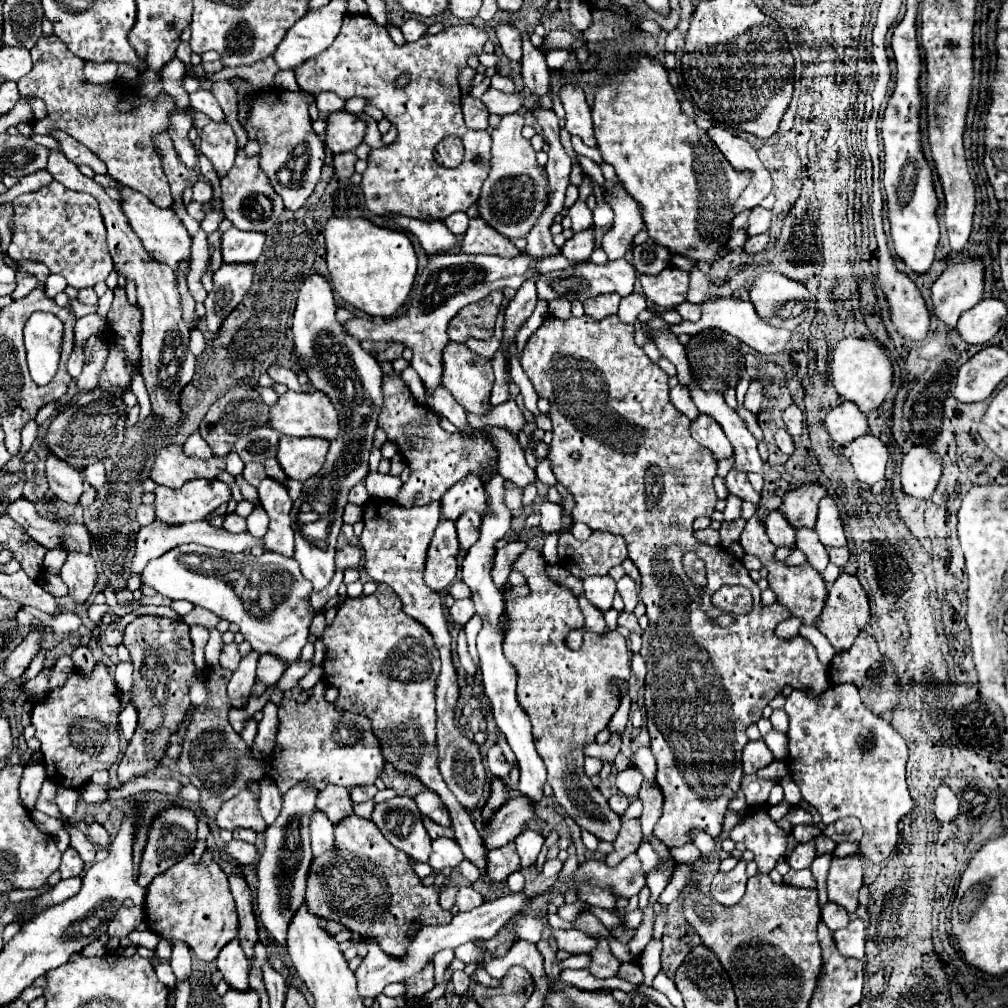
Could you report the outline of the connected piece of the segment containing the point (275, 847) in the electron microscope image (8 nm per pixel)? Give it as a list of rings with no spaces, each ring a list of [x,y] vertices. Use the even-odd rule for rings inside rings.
[[[298,784],[296,788],[290,788],[286,792],[280,816],[264,832],[264,838],[266,838],[264,850],[256,864],[256,876],[258,876],[256,912],[258,912],[264,928],[282,946],[286,946],[288,926],[290,926],[294,914],[298,912],[300,904],[304,902],[306,876],[308,876],[308,866],[312,862],[308,824],[310,824],[312,808],[316,808],[314,806],[316,794],[318,792],[312,792],[312,788],[308,788],[308,784]]]

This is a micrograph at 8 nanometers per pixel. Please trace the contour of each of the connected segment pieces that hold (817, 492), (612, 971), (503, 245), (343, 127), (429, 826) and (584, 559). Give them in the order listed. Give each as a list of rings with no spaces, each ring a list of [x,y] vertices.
[[[818,484],[800,486],[784,496],[780,512],[790,522],[792,528],[814,528],[818,500],[826,496],[826,488]]]
[[[592,936],[596,940],[596,946],[588,952],[590,956],[590,964],[588,964],[588,970],[592,976],[596,978],[612,978],[612,976],[618,976],[618,970],[620,970],[620,960],[610,952],[610,942],[606,940],[606,936]]]
[[[478,216],[470,220],[470,228],[464,236],[462,242],[462,252],[464,254],[492,254],[492,256],[502,256],[502,258],[514,258],[520,256],[522,252],[504,236],[498,232],[492,232],[484,220]]]
[[[336,112],[328,118],[328,130],[326,130],[326,146],[334,154],[350,152],[354,150],[366,134],[366,122],[356,118],[348,112]]]
[[[424,816],[424,826],[426,826],[426,830],[428,830],[428,834],[430,834],[430,838],[434,840],[434,838],[438,838],[438,836],[446,836],[446,838],[454,838],[454,832],[452,832],[452,828],[444,828],[444,826],[440,826],[440,824],[436,824],[436,822],[432,822],[432,820],[428,820],[426,816]]]
[[[570,532],[560,534],[558,564],[580,580],[588,576],[604,576],[612,566],[622,564],[626,558],[628,550],[622,536],[592,532],[588,540],[580,542]]]

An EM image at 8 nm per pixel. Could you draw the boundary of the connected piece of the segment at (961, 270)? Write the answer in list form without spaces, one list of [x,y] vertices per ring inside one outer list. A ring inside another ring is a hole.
[[[982,258],[950,262],[946,272],[932,284],[932,310],[952,332],[962,312],[974,308],[982,300],[984,264]]]

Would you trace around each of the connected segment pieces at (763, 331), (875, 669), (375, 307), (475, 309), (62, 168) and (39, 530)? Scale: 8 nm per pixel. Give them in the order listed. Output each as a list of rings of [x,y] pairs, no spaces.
[[[730,296],[730,298],[714,298],[714,300],[706,300],[700,304],[702,308],[702,318],[694,324],[696,328],[682,328],[682,332],[694,336],[702,330],[722,330],[726,334],[732,334],[736,336],[740,342],[748,344],[750,348],[754,348],[756,352],[760,354],[776,354],[780,352],[788,340],[790,340],[790,332],[788,330],[782,330],[782,328],[772,328],[770,324],[764,324],[764,320],[760,320],[760,316],[756,316],[756,310],[752,308],[752,302],[750,300],[742,300],[742,298],[736,298],[736,296]]]
[[[860,632],[856,642],[850,646],[850,650],[844,650],[832,658],[830,676],[834,684],[852,682],[860,690],[862,702],[878,716],[882,716],[884,712],[890,712],[900,698],[900,688],[896,684],[896,672],[892,664],[888,662],[888,658],[880,654],[876,640],[868,632]]]
[[[338,216],[326,222],[324,238],[330,282],[340,298],[370,316],[394,316],[406,302],[416,276],[418,262],[410,238],[404,232],[376,226],[366,218]]]
[[[490,292],[484,300],[478,300],[476,304],[468,304],[468,308],[462,308],[448,324],[448,338],[452,342],[464,342],[468,336],[482,340],[492,338],[500,302],[502,292]]]
[[[62,152],[50,154],[46,170],[54,176],[54,180],[62,182],[66,188],[76,190],[76,192],[88,192],[98,200],[100,212],[104,218],[104,226],[108,230],[108,250],[114,258],[114,266],[116,266],[118,274],[124,274],[126,278],[136,280],[138,304],[142,308],[140,374],[142,374],[146,390],[150,394],[152,414],[154,414],[156,422],[164,424],[170,430],[178,430],[184,424],[184,416],[180,410],[180,394],[182,394],[184,386],[188,386],[194,378],[196,356],[188,348],[190,328],[182,320],[182,304],[180,304],[180,294],[176,288],[176,276],[174,276],[172,268],[152,260],[152,256],[140,244],[140,238],[132,232],[122,206],[116,200],[112,200],[100,184],[96,184],[92,178],[86,178],[78,170],[78,166],[68,162]]]
[[[20,498],[8,506],[8,514],[20,522],[20,526],[36,538],[40,544],[48,548],[60,548],[64,546],[66,550],[76,550],[76,552],[90,552],[90,536],[88,530],[82,524],[68,524],[68,526],[58,526],[50,518],[44,518],[34,510],[34,504],[26,498]]]

